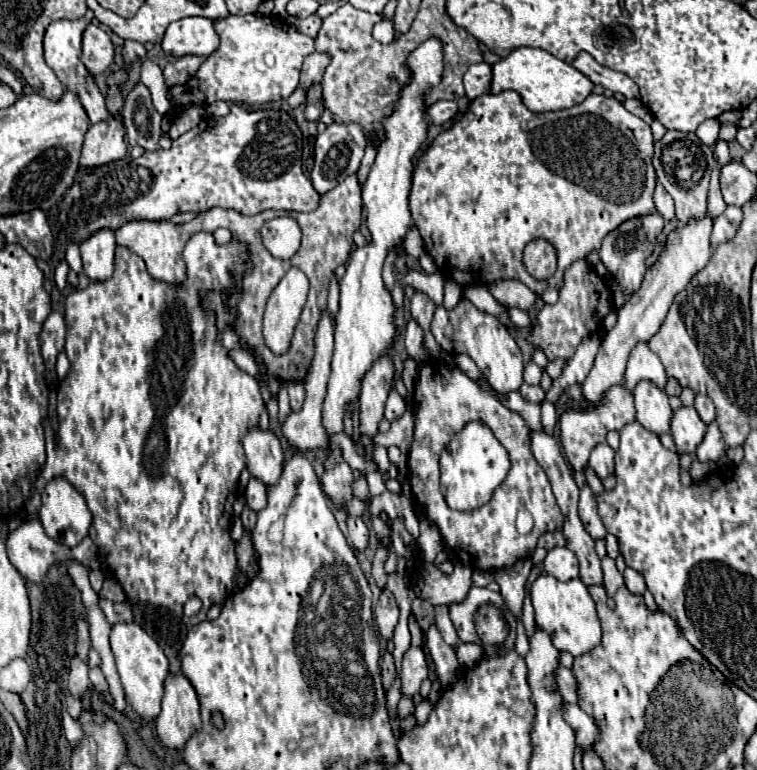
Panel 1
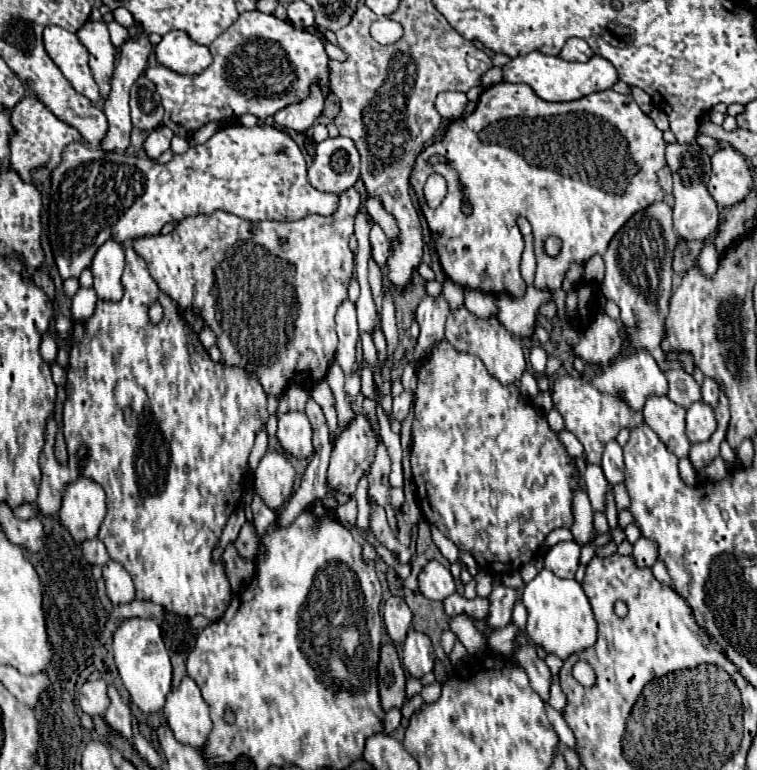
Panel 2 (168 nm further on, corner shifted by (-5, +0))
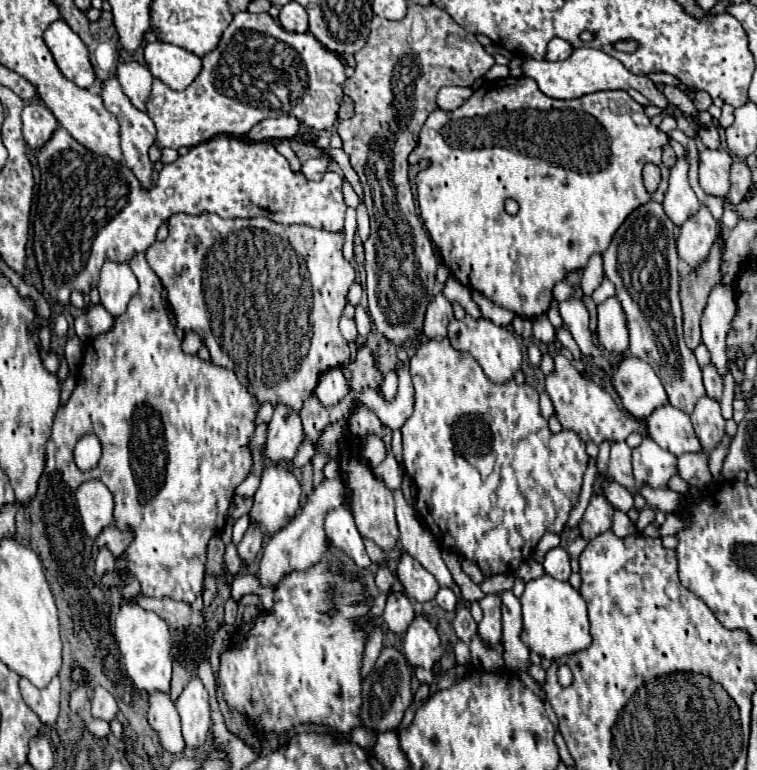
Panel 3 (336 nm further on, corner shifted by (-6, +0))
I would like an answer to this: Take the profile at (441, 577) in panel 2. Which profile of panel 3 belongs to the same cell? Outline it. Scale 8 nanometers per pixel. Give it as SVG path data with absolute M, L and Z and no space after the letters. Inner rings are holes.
M403 552L401 558L399 558L399 564L397 564L397 578L399 582L403 584L405 588L405 594L413 600L419 600L419 602L427 602L427 600L433 600L437 590L439 590L439 584L437 580L433 578L431 572L427 572L411 554Z

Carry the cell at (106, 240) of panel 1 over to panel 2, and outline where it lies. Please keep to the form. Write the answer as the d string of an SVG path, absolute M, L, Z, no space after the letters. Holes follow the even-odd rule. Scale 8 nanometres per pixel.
M106 240L94 260L92 260L92 274L94 274L94 290L100 300L120 300L122 286L120 276L124 270L124 248L116 240Z

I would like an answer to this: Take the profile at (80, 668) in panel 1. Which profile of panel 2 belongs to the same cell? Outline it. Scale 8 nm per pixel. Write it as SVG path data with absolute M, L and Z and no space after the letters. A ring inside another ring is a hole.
M88 680L80 688L78 698L80 708L90 716L104 716L108 708L108 694L106 694L106 682L104 680Z

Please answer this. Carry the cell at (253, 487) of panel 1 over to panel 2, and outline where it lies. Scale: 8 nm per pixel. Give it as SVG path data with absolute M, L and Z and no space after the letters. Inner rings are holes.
M254 494L254 500L252 500L252 512L254 512L254 526L256 526L256 532L262 536L266 532L266 528L270 524L274 524L276 520L276 512L270 510L262 498L258 494Z

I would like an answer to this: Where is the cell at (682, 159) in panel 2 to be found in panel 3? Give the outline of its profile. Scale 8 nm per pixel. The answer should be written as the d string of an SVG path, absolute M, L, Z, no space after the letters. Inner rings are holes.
M701 206L695 216L691 216L681 228L677 238L679 258L691 268L699 266L707 256L717 238L717 222L707 206Z

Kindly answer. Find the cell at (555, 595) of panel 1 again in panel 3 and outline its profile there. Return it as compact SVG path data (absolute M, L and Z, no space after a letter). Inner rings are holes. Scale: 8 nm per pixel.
M545 574L525 584L525 590L519 600L523 608L521 640L531 652L543 658L555 660L555 658L579 652L591 644L585 600L569 582L559 582L549 574Z

